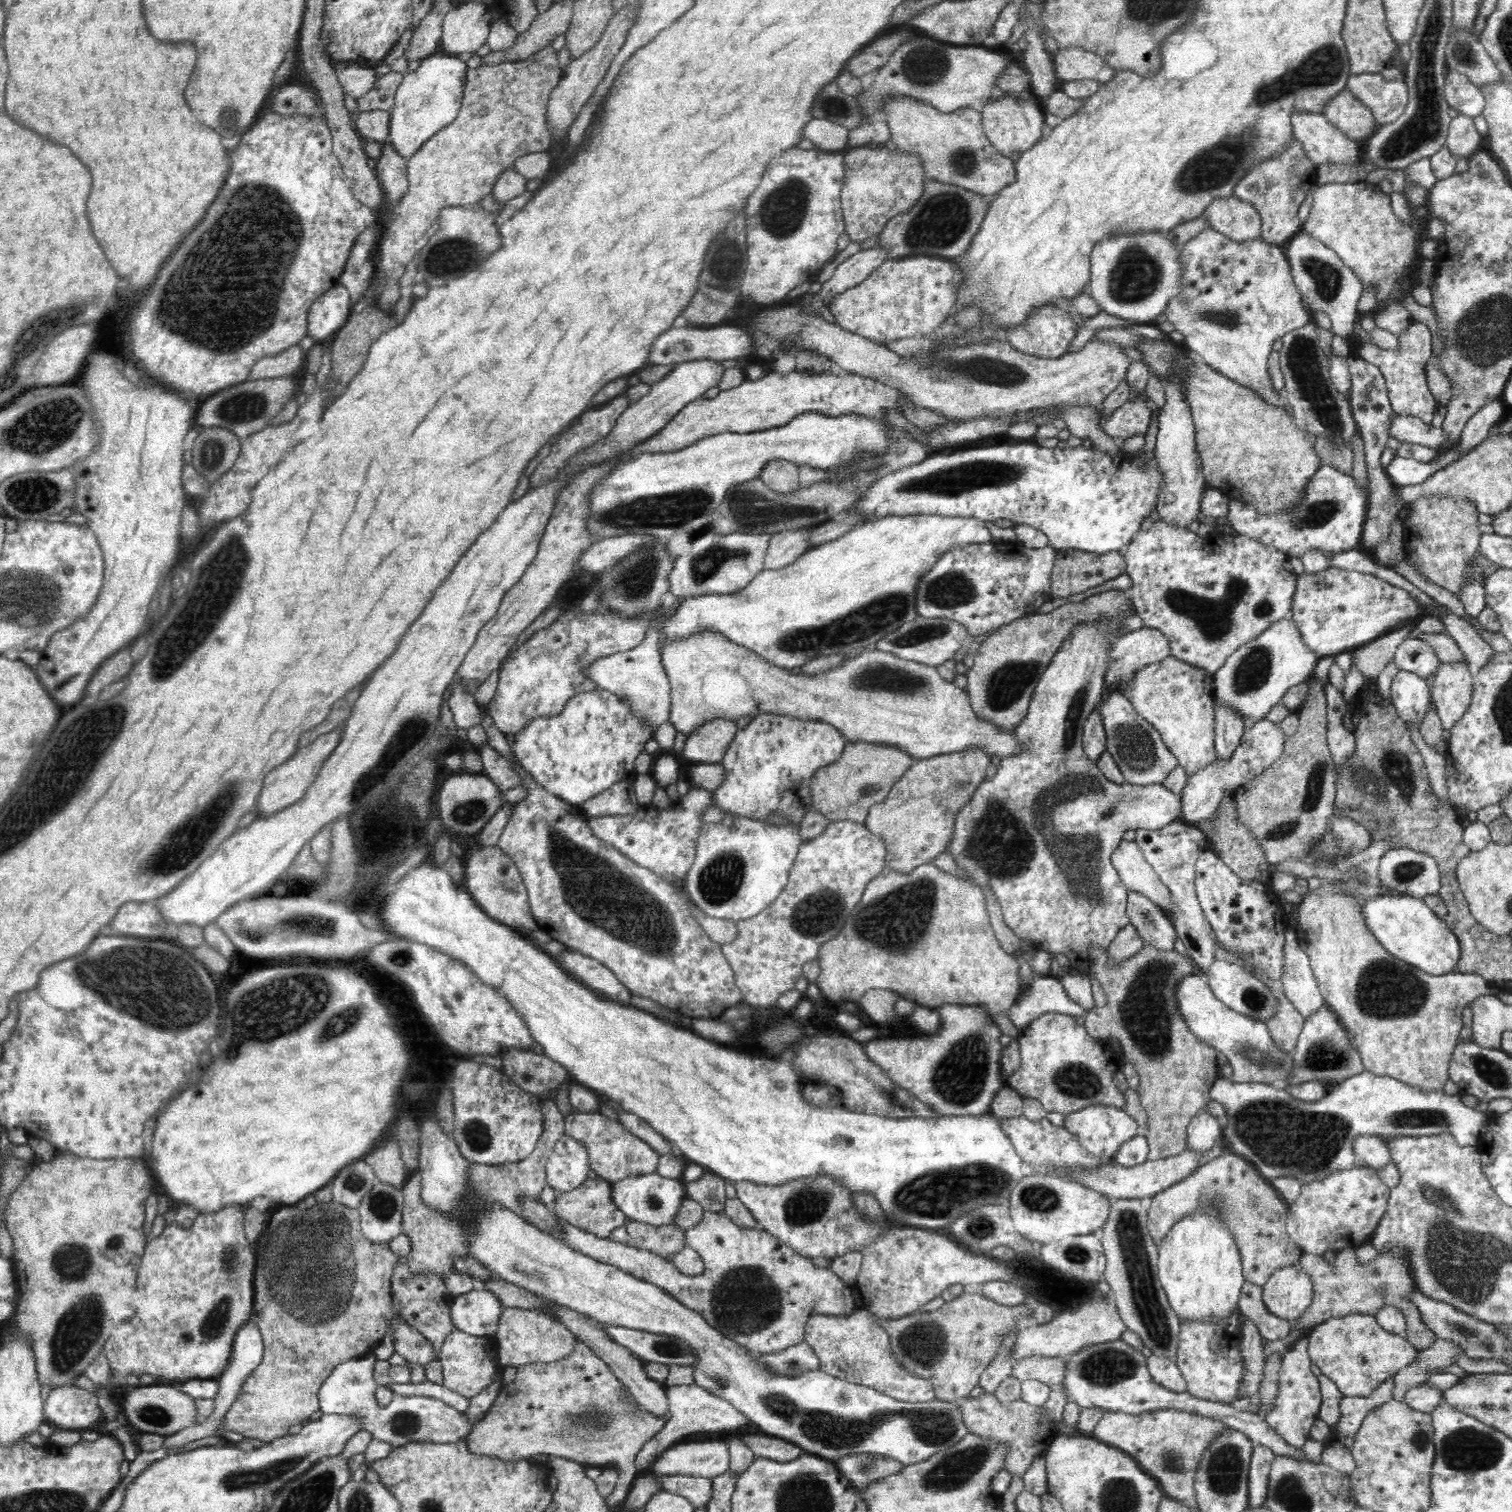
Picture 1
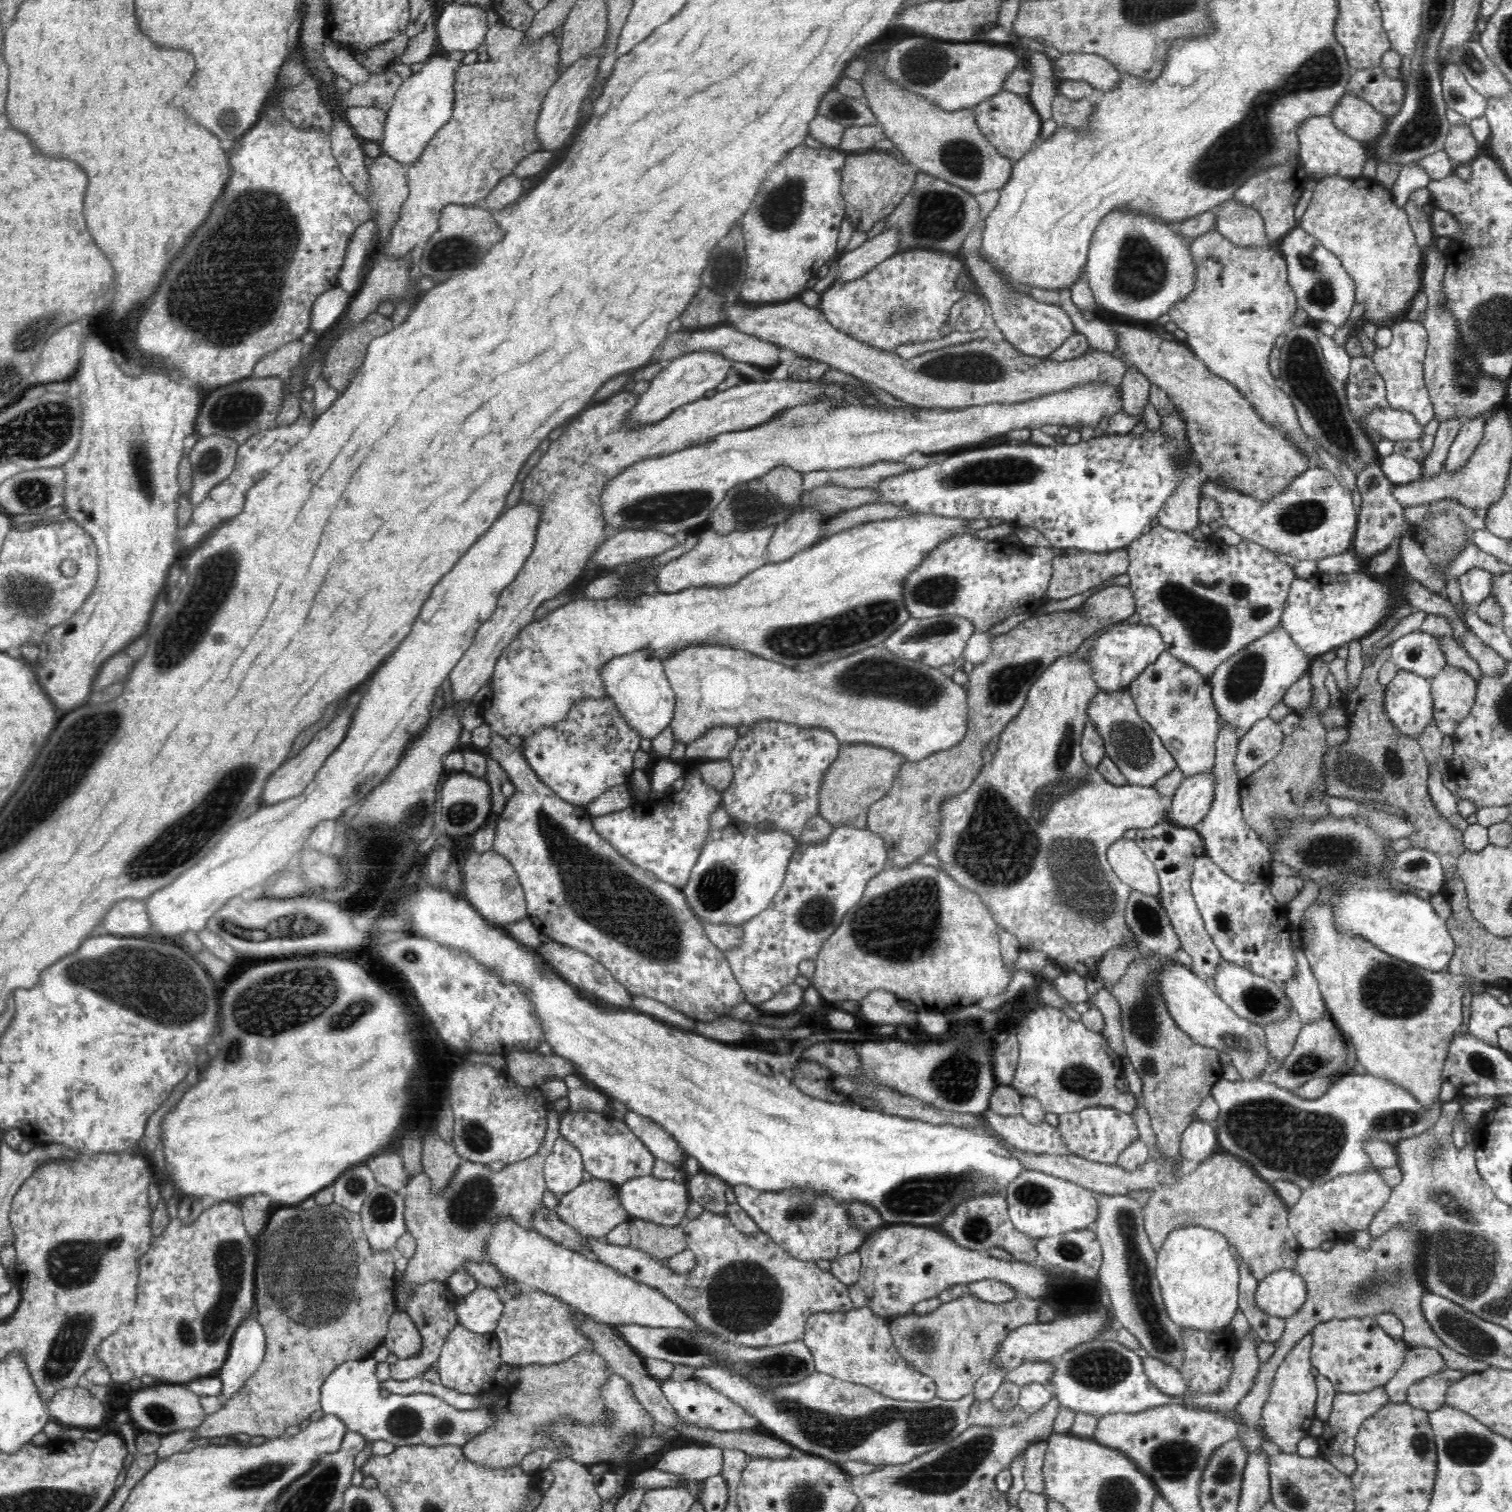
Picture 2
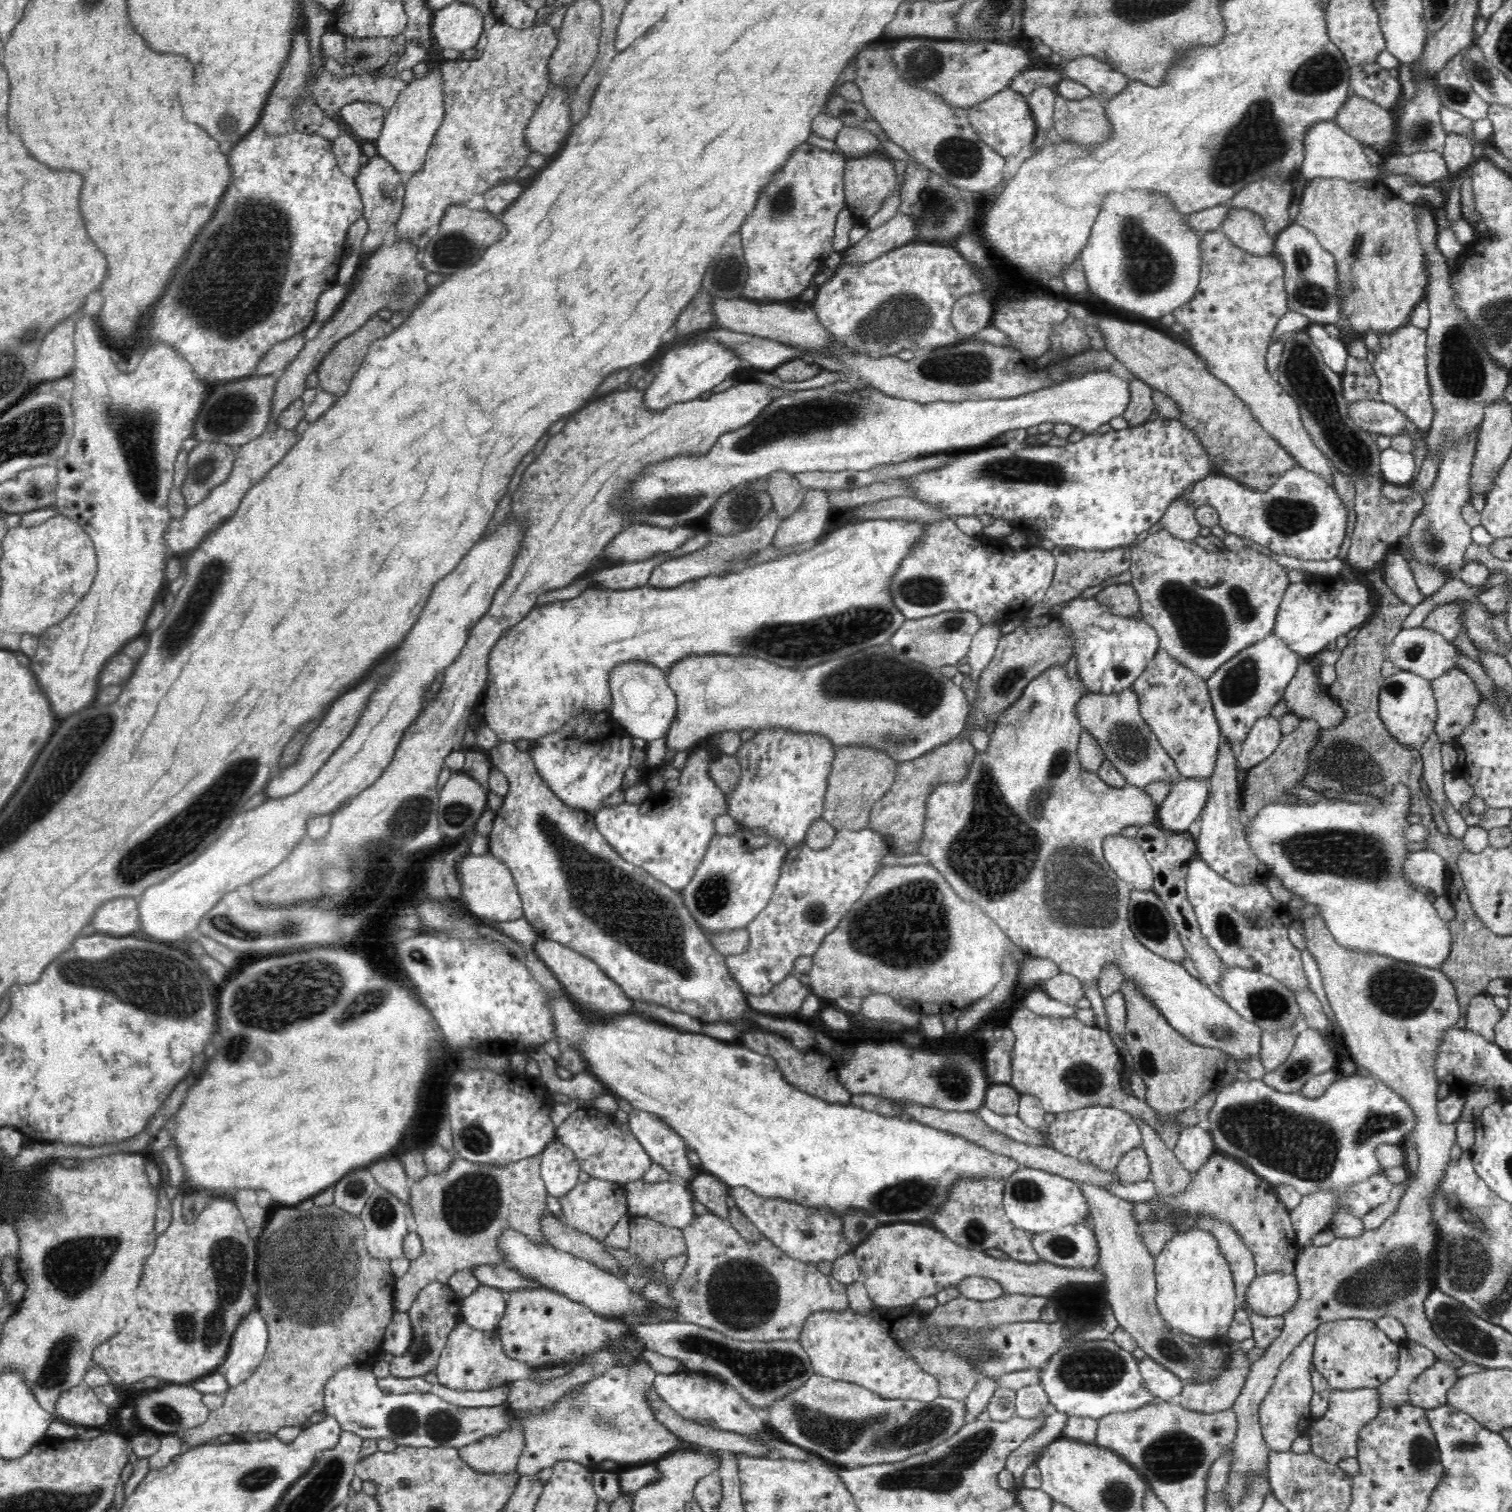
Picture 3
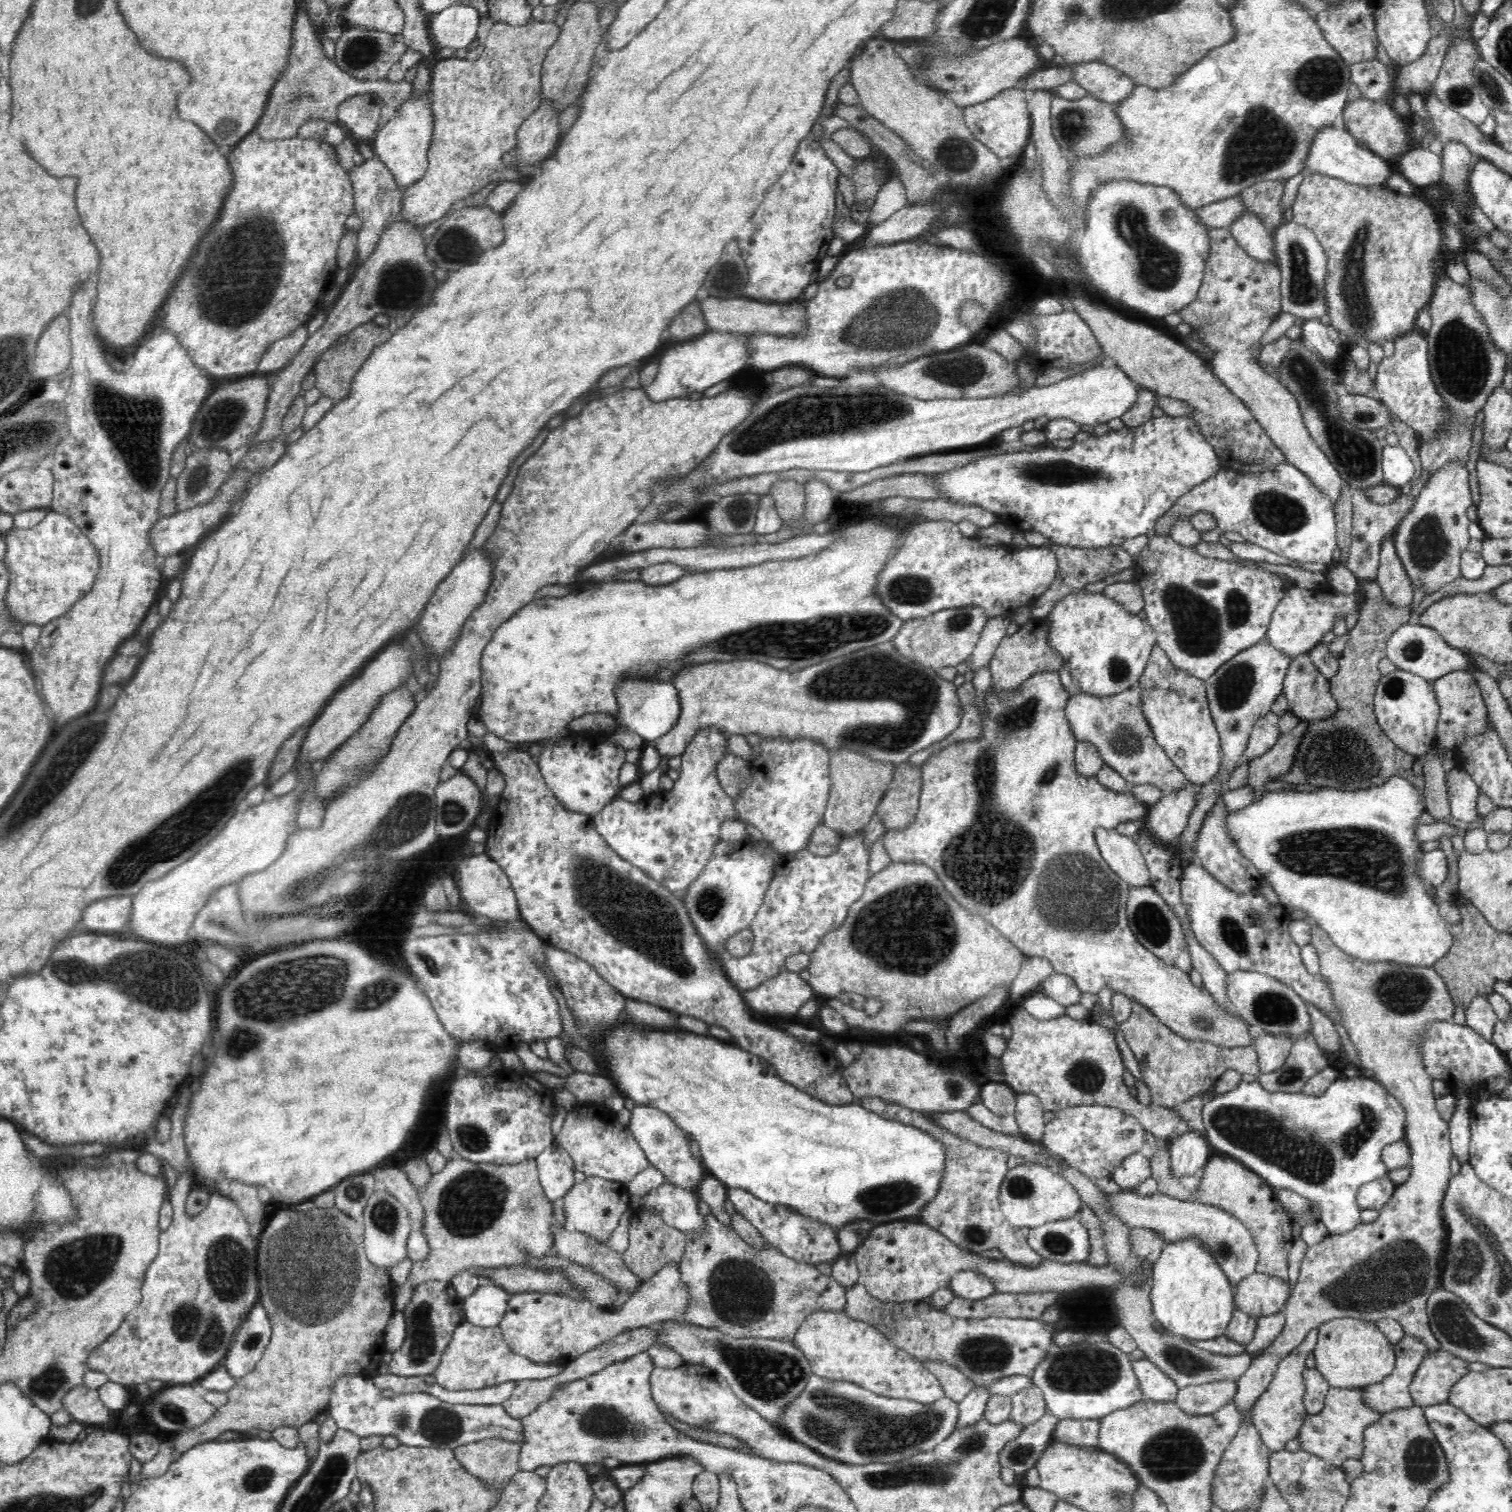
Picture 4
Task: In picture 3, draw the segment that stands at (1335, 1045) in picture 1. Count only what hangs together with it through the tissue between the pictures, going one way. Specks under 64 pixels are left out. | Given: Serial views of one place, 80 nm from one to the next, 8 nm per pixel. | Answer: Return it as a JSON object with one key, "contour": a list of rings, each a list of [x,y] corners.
{"contour":[[[1310,1027],[1299,1032],[1288,1058],[1276,1070],[1269,1071],[1268,1074],[1263,1076],[1264,1084],[1282,1092],[1296,1093],[1313,1076],[1329,1070],[1338,1070],[1336,1048],[1334,1048],[1334,1042],[1330,1039],[1331,1034],[1326,1033],[1326,1031],[1321,1034],[1319,1030]]]}

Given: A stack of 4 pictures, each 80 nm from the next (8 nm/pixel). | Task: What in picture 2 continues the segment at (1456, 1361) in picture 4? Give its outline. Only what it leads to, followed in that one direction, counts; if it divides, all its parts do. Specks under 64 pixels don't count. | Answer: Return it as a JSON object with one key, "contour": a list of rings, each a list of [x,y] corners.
{"contour":[[[1442,1371],[1430,1374],[1424,1380],[1410,1386],[1407,1403],[1414,1408],[1427,1410],[1430,1414],[1433,1410],[1446,1405],[1446,1392],[1451,1384]]]}

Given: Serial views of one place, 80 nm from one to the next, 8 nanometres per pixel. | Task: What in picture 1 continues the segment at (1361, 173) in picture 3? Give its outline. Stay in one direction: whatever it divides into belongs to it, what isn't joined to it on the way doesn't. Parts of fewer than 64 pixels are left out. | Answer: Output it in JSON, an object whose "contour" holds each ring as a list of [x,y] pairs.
{"contour":[[[1296,112],[1292,114],[1295,138],[1303,144],[1304,152],[1314,166],[1320,164],[1349,164],[1360,160],[1360,148],[1336,128],[1324,113]]]}

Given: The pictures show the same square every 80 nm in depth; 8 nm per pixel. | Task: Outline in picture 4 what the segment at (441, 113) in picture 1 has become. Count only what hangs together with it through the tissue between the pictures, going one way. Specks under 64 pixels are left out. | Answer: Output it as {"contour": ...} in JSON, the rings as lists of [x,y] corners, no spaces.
{"contour":[[[431,87],[414,99],[411,96],[402,103],[395,115],[388,120],[372,138],[371,147],[394,175],[397,185],[408,188],[426,174],[428,168],[428,151],[433,133],[433,110],[431,109]]]}

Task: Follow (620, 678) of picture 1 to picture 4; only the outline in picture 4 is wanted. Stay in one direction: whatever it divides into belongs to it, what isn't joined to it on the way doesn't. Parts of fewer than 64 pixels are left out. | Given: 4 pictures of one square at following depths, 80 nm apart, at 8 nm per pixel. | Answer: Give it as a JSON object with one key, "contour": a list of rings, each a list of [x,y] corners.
{"contour":[[[647,678],[622,680],[616,686],[619,724],[630,732],[636,732],[645,741],[653,741],[670,732],[680,716],[680,697],[674,683],[656,682]]]}

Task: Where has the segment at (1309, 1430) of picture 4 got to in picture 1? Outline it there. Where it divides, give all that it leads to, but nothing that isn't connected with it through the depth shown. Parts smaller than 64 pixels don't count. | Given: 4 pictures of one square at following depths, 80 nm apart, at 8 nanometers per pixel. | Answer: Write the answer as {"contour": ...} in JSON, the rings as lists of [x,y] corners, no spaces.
{"contour":[[[1391,1377],[1366,1397],[1344,1395],[1338,1405],[1340,1409],[1338,1426],[1332,1429],[1332,1436],[1323,1442],[1323,1446],[1338,1446],[1340,1444],[1351,1451],[1354,1437],[1356,1437],[1366,1416],[1373,1412],[1374,1408],[1393,1400],[1393,1394],[1394,1378]]]}

